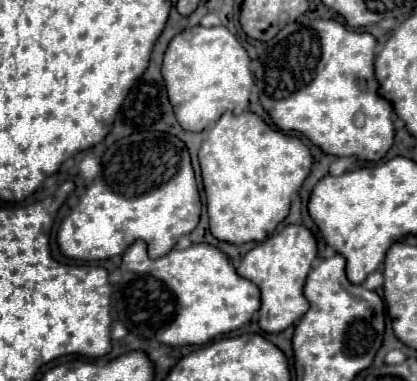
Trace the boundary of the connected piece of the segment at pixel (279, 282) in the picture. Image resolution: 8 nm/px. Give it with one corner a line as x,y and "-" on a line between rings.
287,225
277,235
271,235
263,243
255,245
239,263
237,273
261,289
259,325
265,333
285,331
309,309
309,301
303,295
303,285
315,257
317,237
305,225

